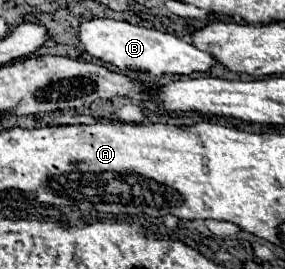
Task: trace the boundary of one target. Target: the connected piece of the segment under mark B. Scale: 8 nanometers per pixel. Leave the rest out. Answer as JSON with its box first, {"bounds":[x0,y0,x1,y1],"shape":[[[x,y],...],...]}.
{"bounds":[80,19,214,75],"shape":[[[92,19],[80,25],[80,41],[88,55],[106,61],[120,71],[148,71],[152,75],[190,75],[196,71],[208,71],[214,57],[206,51],[196,49],[192,43],[178,39],[156,29],[146,29],[114,19]]]}

